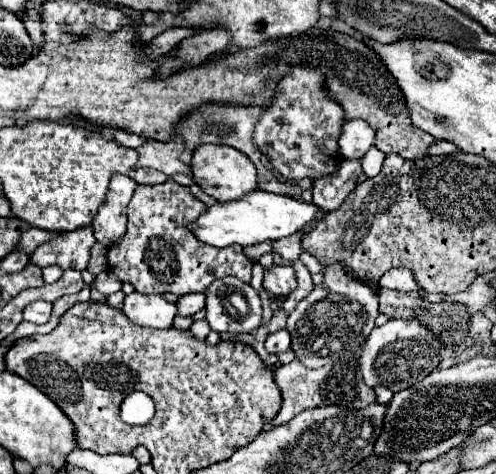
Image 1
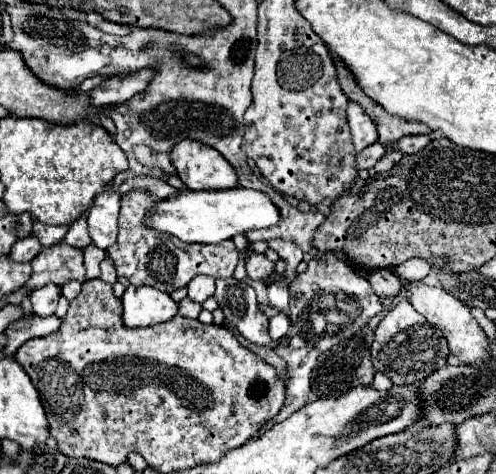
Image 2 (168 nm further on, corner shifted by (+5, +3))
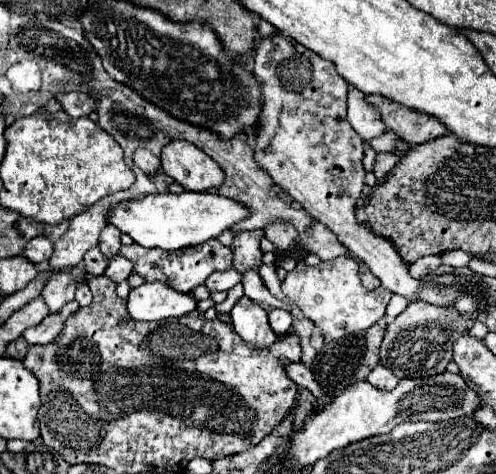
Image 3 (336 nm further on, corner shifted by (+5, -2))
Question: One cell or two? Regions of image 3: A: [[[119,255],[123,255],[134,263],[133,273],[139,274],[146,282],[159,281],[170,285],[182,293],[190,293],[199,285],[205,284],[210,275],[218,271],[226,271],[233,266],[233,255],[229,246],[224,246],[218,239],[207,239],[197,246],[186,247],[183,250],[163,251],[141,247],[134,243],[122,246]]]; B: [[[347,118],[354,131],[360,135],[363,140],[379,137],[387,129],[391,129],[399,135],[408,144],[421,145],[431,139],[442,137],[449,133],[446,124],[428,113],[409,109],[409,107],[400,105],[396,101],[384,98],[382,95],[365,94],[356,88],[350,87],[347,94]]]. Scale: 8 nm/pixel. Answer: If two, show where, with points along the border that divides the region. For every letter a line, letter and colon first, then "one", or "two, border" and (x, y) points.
A: one
B: two, border (368, 95), (366, 99), (378, 110), (387, 128)

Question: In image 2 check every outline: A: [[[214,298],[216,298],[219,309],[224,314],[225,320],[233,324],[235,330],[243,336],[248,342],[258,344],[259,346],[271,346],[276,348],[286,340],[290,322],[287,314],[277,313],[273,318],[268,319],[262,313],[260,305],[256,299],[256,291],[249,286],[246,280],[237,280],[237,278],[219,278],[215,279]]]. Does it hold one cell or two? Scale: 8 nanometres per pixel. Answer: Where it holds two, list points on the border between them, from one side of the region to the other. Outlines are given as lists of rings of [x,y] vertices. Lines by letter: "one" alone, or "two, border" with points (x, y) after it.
A: two, border (269, 320), (268, 334), (270, 341), (275, 346)

